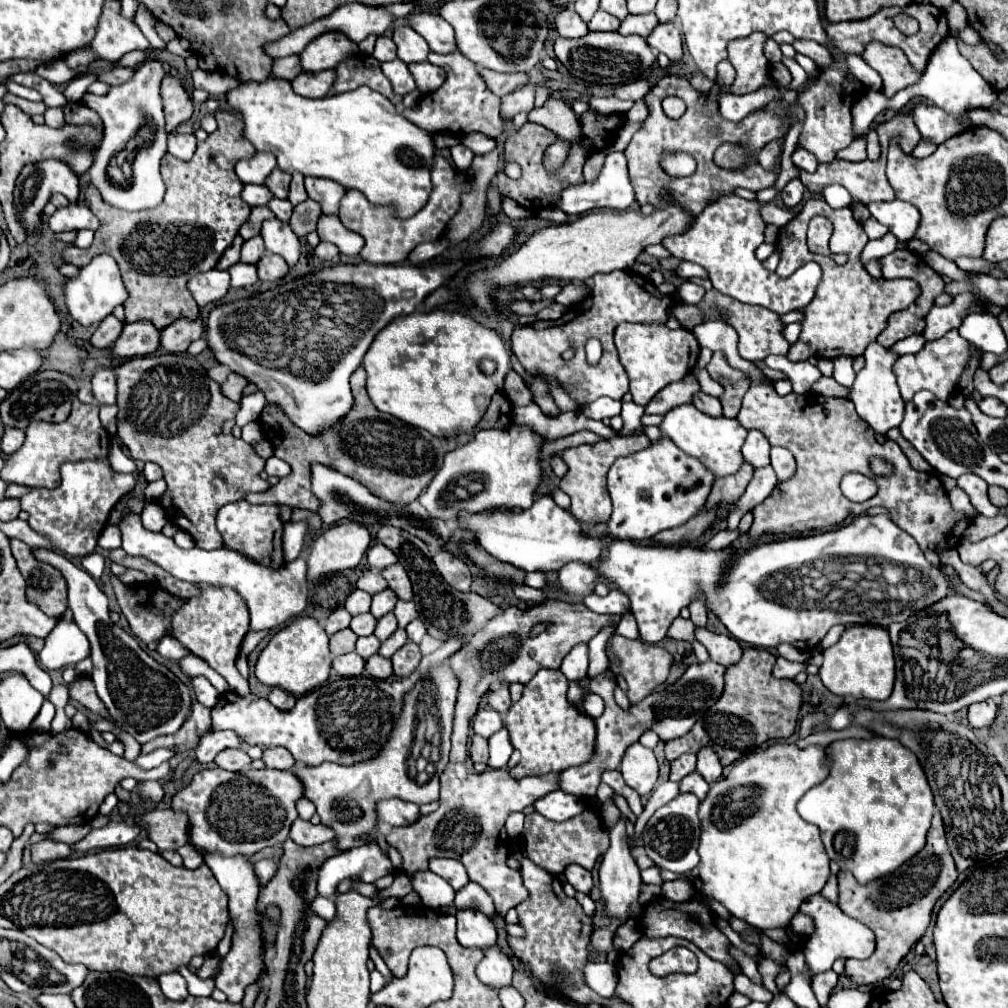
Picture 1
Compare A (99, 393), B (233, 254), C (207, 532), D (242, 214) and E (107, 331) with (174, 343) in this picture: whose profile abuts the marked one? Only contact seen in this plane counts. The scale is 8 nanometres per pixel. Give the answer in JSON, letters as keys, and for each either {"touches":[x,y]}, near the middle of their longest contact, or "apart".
{"A":"apart","B":"apart","C":{"touches":[176,353]},"D":{"touches":[180,317]},"E":"apart"}

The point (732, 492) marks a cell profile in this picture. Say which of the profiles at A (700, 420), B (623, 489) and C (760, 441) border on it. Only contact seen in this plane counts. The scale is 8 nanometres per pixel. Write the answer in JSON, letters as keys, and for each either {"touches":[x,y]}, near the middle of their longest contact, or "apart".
{"A":{"touches":[731,474]},"B":{"touches":[708,495]},"C":{"touches":[750,464]}}

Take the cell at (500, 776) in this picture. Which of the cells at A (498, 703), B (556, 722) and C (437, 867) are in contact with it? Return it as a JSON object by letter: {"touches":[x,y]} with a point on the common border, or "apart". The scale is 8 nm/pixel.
{"A":"apart","B":{"touches":[528,776]},"C":{"touches":[441,857]}}

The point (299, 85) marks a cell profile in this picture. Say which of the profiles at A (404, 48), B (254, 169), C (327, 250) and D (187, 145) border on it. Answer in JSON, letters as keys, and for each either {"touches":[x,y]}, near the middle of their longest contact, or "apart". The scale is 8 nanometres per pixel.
{"A":"apart","B":"apart","C":"apart","D":"apart"}

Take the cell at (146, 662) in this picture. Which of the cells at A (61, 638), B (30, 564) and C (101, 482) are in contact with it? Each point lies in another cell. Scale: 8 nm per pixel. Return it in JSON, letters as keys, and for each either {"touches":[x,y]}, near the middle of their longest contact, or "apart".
{"A":{"touches":[84,634]},"B":{"touches":[57,569]},"C":{"touches":[58,551]}}

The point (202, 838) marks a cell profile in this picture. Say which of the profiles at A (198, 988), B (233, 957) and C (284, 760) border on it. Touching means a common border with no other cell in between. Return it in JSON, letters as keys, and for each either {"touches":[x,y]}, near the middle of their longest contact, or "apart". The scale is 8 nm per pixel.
{"A":"apart","B":{"touches":[225,856]},"C":{"touches":[277,768]}}

